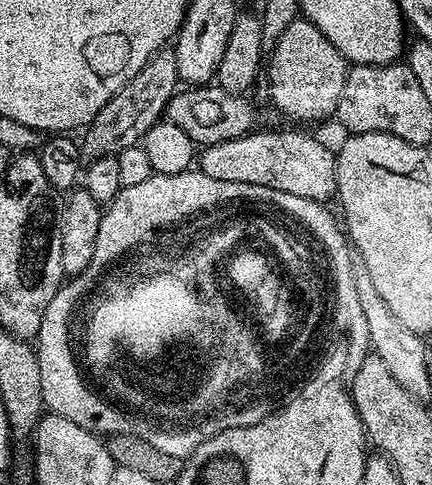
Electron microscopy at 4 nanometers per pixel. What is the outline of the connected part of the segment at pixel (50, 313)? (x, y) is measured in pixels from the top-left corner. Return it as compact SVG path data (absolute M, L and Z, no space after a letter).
M143 182L138 183L137 186L120 187L117 195L103 208L101 230L97 230L97 250L93 250L93 258L89 262L87 271L70 277L59 287L57 294L53 294L53 299L49 301L49 306L45 306L45 314L41 317L41 330L37 330L37 334L33 337L37 366L41 366L41 394L44 409L61 418L69 418L69 422L77 422L81 430L89 430L100 438L140 435L141 428L133 417L126 416L122 412L124 411L122 407L116 406L110 399L100 395L94 387L89 386L85 372L77 359L76 349L75 352L71 349L71 336L73 340L71 323L74 320L76 323L77 313L85 297L92 291L91 276L99 278L104 275L99 269L99 260L107 256L107 248L111 248L111 252L115 252L115 248L123 248L123 216L135 216L135 192L143 192Z

